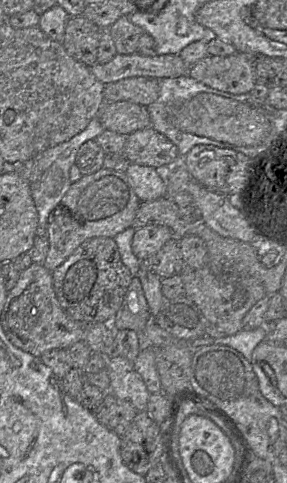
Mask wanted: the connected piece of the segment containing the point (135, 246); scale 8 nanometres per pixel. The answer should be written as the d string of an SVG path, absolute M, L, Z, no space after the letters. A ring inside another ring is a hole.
M144 226L136 229L133 235L132 252L140 261L145 261L157 253L172 238L174 238L173 233L167 226Z

